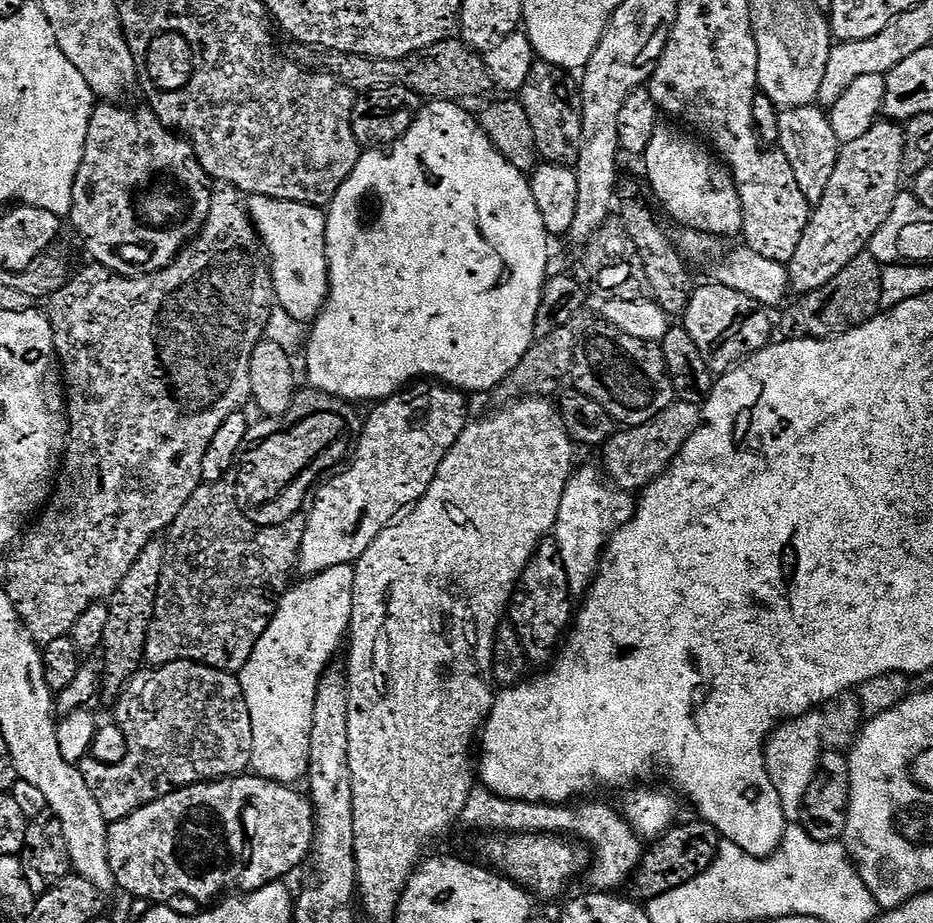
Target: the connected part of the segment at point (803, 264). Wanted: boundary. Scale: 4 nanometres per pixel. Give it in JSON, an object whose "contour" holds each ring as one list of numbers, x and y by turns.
{"contour":[[887,118,873,124,862,138,854,138,854,142,837,151,836,165,818,196,820,205,811,213,798,250,794,250,794,258,786,266,793,293,813,292,826,286,838,270,869,247,869,240,891,212,898,195,896,187,902,181,903,166,904,128]]}

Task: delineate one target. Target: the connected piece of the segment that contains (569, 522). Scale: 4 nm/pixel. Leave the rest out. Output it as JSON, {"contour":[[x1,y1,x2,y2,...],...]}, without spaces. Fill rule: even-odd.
{"contour":[[592,468,582,469,577,476,575,473,565,484,556,511,554,543,559,552,560,562,564,564,565,574,568,575,567,587,572,590,573,588,584,590,589,587,609,536,617,525,629,519,630,509,634,504,633,497,631,500,628,497,631,495,627,491,617,490,601,480,596,477,596,472]]}

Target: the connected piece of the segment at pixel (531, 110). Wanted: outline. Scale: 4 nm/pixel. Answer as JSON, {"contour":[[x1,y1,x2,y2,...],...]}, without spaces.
{"contour":[[536,62,518,93,518,103,522,106,524,117,528,120,531,143,541,161,550,164,567,165,575,161,580,141,584,139,582,117,574,107,574,100,568,97,568,88,559,71,550,64]]}

